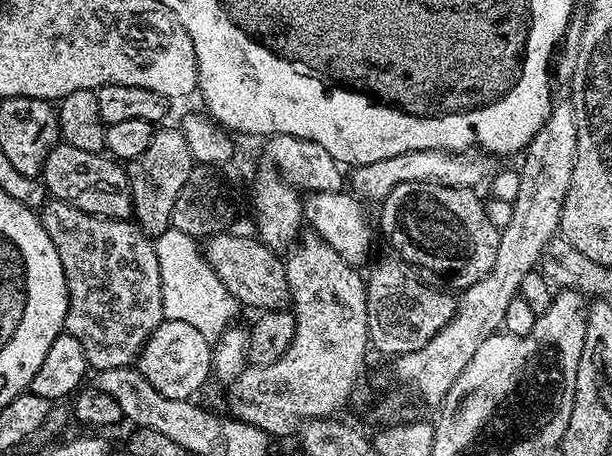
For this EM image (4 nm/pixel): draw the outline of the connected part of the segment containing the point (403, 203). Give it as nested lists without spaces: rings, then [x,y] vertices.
[[[404,182],[381,201],[381,235],[383,232],[390,239],[391,246],[395,248],[393,251],[412,268],[424,268],[434,276],[446,276],[447,282],[455,284],[458,290],[470,288],[493,269],[500,233],[496,226],[492,226],[486,213],[486,204],[478,194],[473,188],[449,188],[443,184],[428,182]]]

